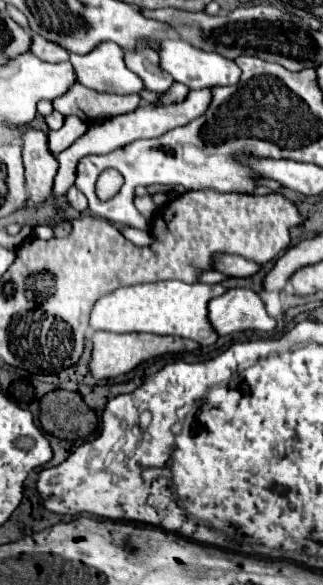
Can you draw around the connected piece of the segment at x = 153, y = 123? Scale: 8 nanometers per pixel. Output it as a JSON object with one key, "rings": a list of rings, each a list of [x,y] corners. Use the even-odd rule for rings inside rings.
{"rings":[[[204,88],[204,90],[192,90],[188,94],[188,98],[180,104],[172,104],[172,106],[144,106],[144,108],[136,108],[134,112],[128,112],[128,114],[122,114],[122,116],[114,116],[112,120],[104,122],[104,124],[92,124],[88,128],[88,132],[78,138],[70,148],[66,148],[64,152],[58,154],[58,162],[60,162],[60,168],[58,168],[58,174],[56,174],[56,180],[54,180],[54,194],[60,196],[60,194],[66,194],[70,184],[74,184],[74,176],[76,176],[76,164],[82,156],[88,156],[88,154],[108,154],[116,148],[122,148],[134,140],[140,140],[140,138],[156,138],[156,136],[162,136],[164,132],[176,128],[176,126],[184,126],[188,124],[190,120],[194,120],[196,116],[200,116],[210,104],[210,90]]]}

